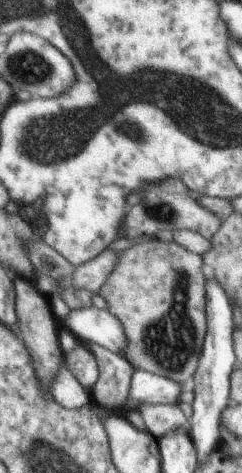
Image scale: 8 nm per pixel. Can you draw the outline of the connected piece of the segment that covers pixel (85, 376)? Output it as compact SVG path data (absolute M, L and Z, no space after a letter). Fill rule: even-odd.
M77 342L76 349L64 354L63 358L64 364L73 373L73 376L87 390L91 390L99 376L94 354L82 342Z

